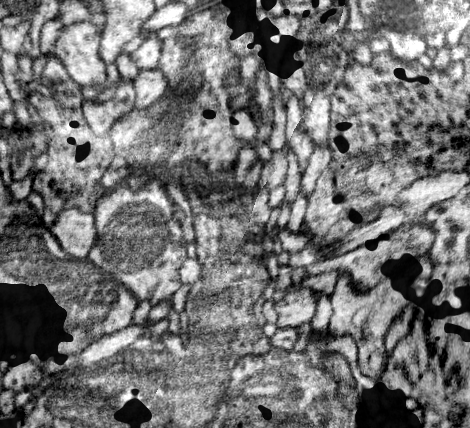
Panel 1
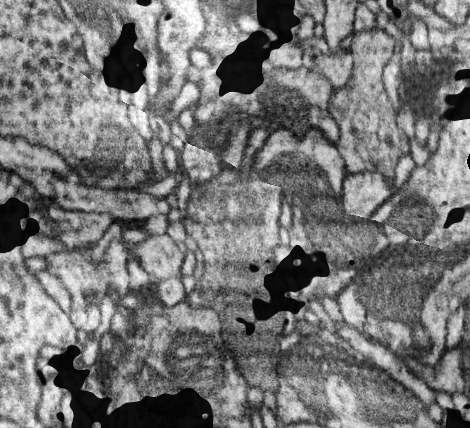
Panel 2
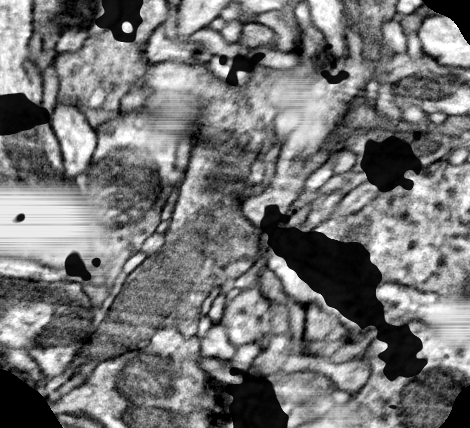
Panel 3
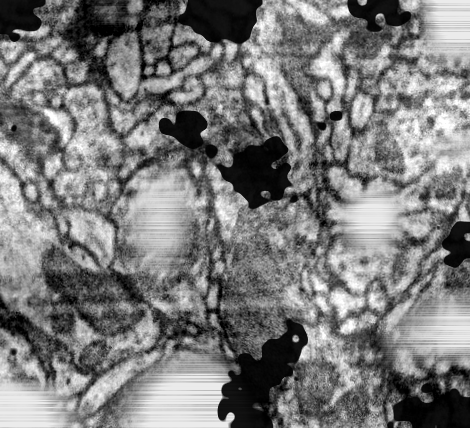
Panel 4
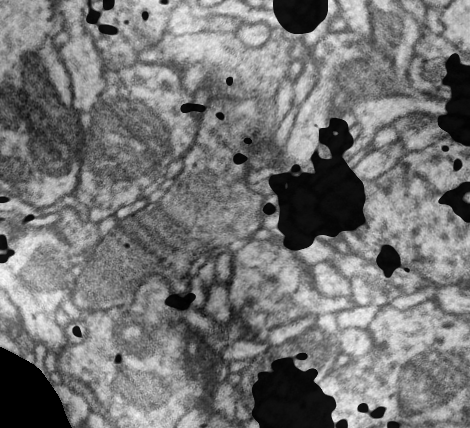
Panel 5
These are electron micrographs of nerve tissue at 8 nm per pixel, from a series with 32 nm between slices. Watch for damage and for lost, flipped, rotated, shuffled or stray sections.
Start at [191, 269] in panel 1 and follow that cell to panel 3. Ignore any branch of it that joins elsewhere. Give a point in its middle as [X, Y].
[153, 243]

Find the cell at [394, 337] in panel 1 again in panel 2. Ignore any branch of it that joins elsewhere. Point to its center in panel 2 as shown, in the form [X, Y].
[53, 287]

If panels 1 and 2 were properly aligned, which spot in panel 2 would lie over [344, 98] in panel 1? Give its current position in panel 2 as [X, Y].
[71, 35]

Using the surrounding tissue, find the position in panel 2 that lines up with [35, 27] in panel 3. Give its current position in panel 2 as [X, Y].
[439, 132]

